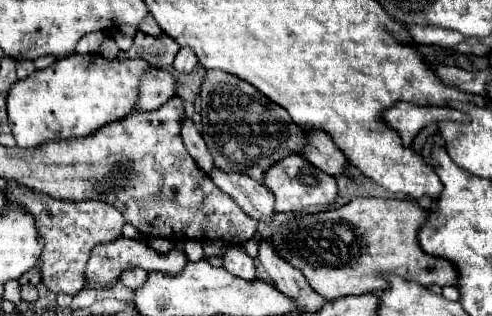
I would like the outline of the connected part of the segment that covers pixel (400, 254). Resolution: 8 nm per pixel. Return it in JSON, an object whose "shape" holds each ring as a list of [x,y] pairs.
{"shape":[[[354,198],[342,208],[306,214],[306,216],[282,222],[278,228],[272,230],[268,242],[276,248],[278,256],[284,256],[284,260],[288,260],[294,268],[300,268],[308,284],[312,286],[312,290],[324,296],[326,300],[336,300],[340,296],[352,296],[352,294],[380,292],[382,288],[386,288],[386,282],[378,276],[380,272],[382,274],[392,272],[420,286],[456,284],[458,280],[456,268],[444,258],[434,258],[424,254],[418,244],[418,228],[426,222],[426,218],[428,218],[428,210],[420,208],[414,200]]]}

